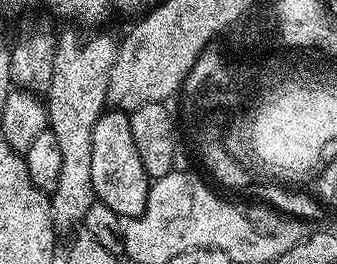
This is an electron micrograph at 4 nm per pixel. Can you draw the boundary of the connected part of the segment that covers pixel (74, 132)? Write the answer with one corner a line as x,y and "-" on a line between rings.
66,31
57,36
57,41
52,61
52,85
44,93
48,129
56,133
63,156
60,181
56,181
56,189
50,195
50,212
55,228
74,229
96,202
92,189
92,129
108,107
108,77
112,65
116,65
119,40
110,35
90,35
85,39
74,31

